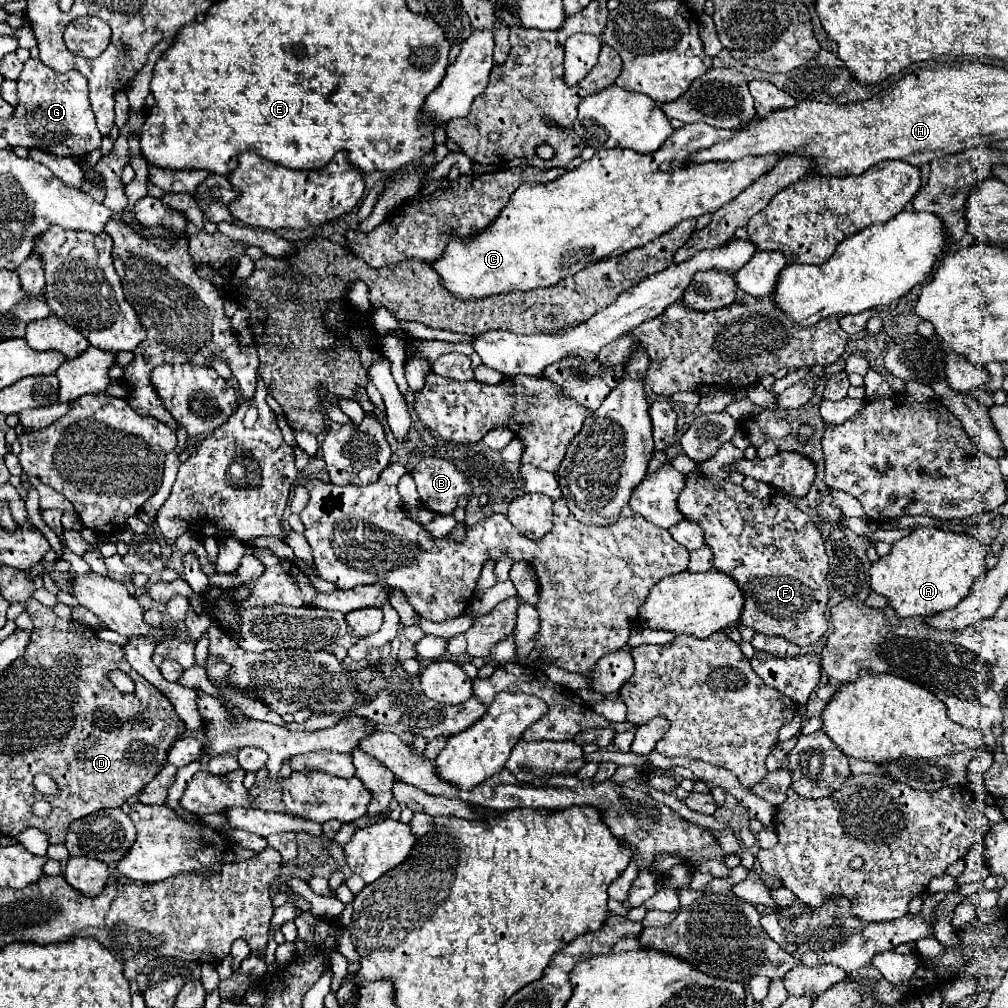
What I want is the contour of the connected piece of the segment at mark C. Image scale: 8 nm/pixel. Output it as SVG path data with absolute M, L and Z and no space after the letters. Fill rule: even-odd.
M688 124L676 130L660 152L638 154L628 150L598 150L592 160L582 162L578 168L546 184L522 184L496 216L488 228L470 240L452 236L444 254L430 262L438 272L438 278L446 292L458 300L480 300L496 294L508 294L514 290L534 290L540 286L554 286L560 280L574 276L588 264L604 258L620 256L628 250L640 248L660 234L668 232L686 218L698 218L706 212L716 212L726 202L734 200L744 188L754 184L762 174L770 172L776 164L776 156L742 158L738 162L708 162L700 166L684 166L686 156L700 148L708 148L730 136L734 130L718 130L708 124ZM662 162L672 162L672 172L660 172Z

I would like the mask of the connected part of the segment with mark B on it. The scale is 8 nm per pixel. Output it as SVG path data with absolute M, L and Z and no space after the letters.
M420 460L412 470L412 478L418 486L422 506L436 514L452 514L462 496L472 496L466 474L452 460Z

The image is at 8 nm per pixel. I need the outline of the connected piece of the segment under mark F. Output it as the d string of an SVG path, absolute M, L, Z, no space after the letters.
M728 442L724 444L724 448L720 448L720 452L716 452L714 458L702 462L692 472L688 472L684 488L678 496L678 510L686 520L692 520L702 528L704 544L714 554L712 570L730 576L742 590L744 608L738 622L742 626L750 626L754 632L766 636L782 636L798 646L810 646L818 642L822 634L828 630L828 620L824 614L828 604L828 586L826 586L828 556L824 552L824 540L820 536L818 526L810 520L810 516L798 510L790 498L780 494L754 498L742 486L732 484L730 466L742 458L744 452Z

